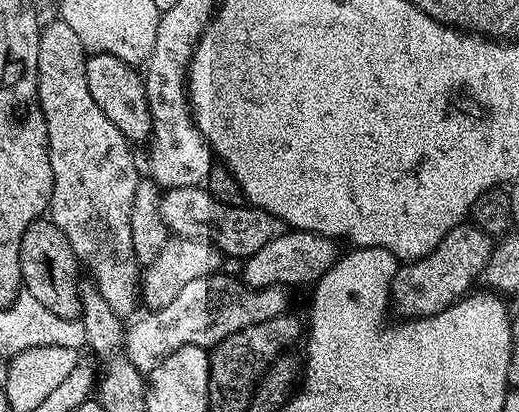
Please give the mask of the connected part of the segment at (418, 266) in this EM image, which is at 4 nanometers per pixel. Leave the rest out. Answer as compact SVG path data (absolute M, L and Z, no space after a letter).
M470 221L458 223L425 257L404 262L391 282L391 307L403 319L436 315L468 294L480 282L491 256L492 236Z

